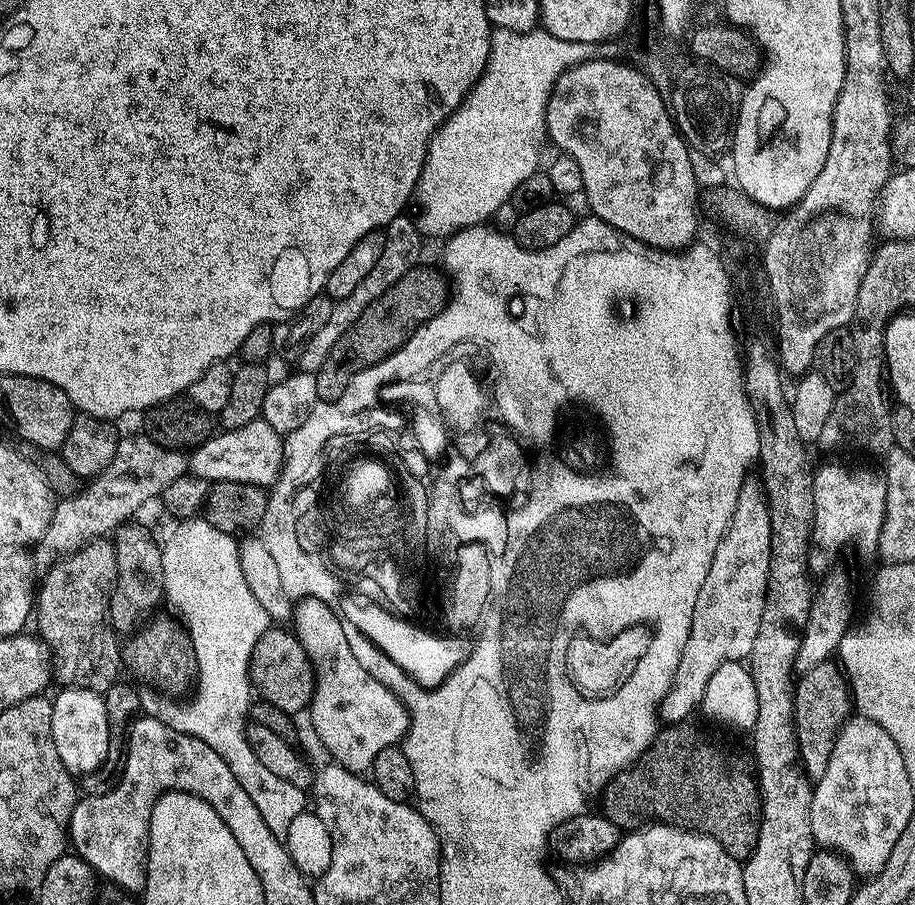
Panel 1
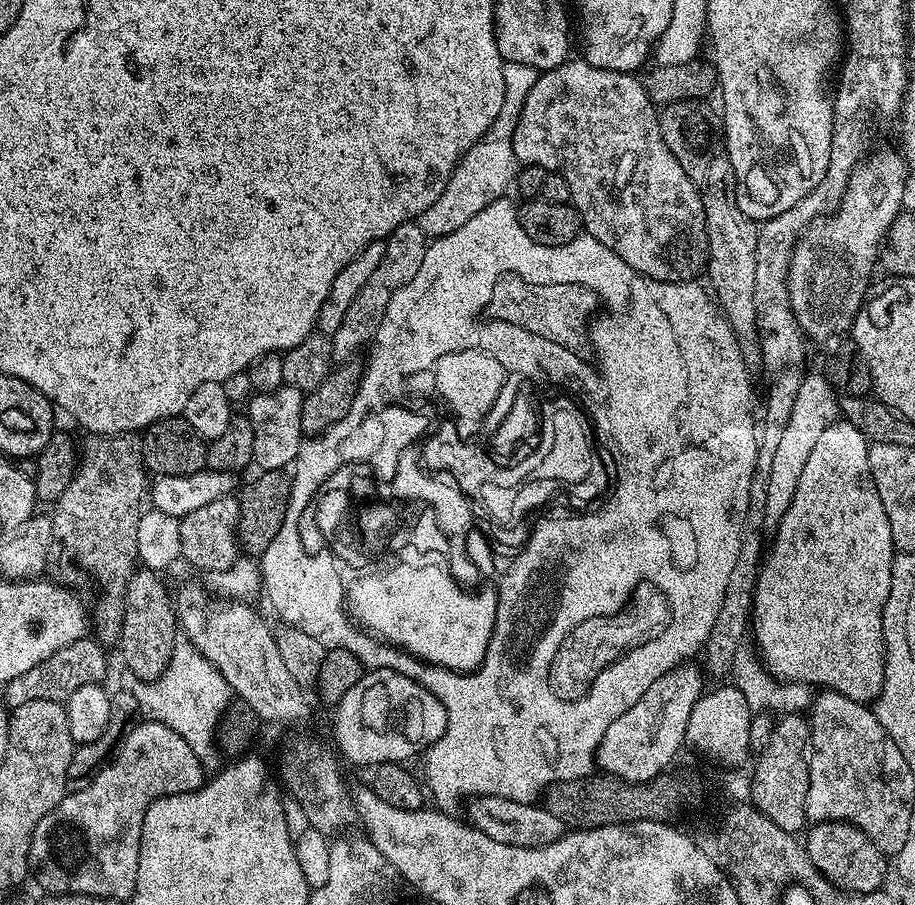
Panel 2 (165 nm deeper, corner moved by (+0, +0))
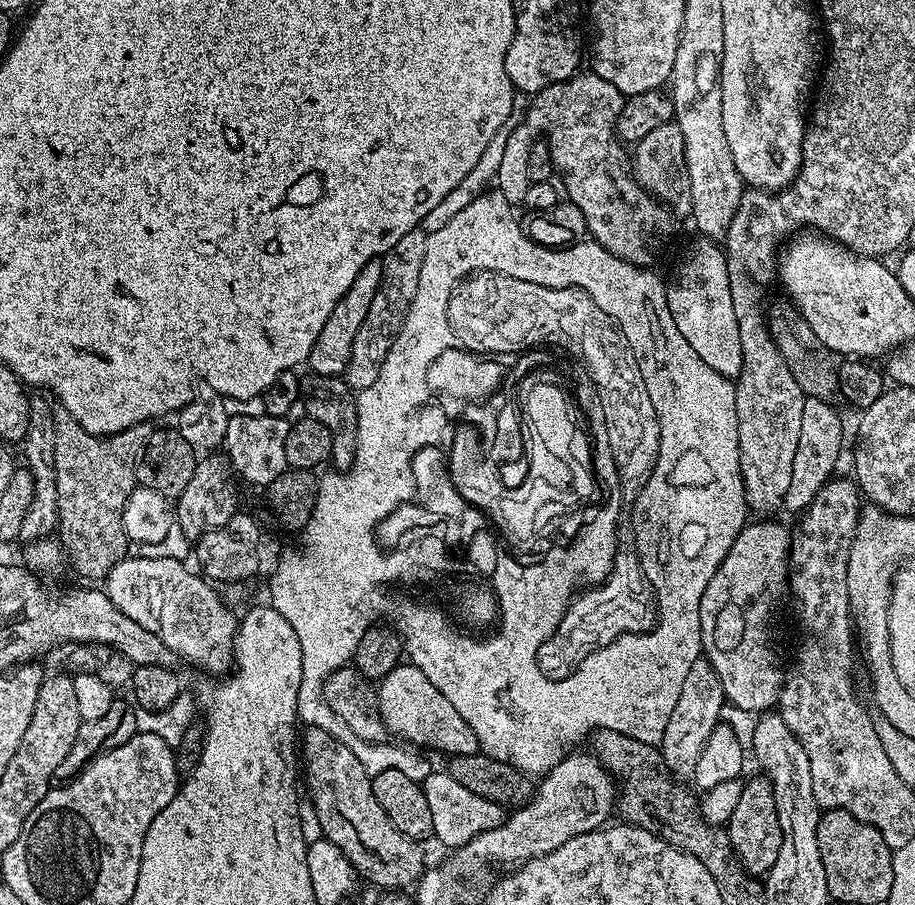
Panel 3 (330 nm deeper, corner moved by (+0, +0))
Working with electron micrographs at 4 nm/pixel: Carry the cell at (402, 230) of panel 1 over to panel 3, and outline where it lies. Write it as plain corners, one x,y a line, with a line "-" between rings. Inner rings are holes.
423,227
412,228
410,234
405,234
382,258
384,273
378,286
378,294
374,294
366,319
354,337
350,362
342,377
353,393
359,394
366,390
366,386
373,384
374,378
378,378
378,370
382,370
382,362
386,362
386,354
390,354
394,346
394,338
400,332
402,322
410,310
411,299
414,298
414,292
418,287
419,270
425,257
427,238
428,233

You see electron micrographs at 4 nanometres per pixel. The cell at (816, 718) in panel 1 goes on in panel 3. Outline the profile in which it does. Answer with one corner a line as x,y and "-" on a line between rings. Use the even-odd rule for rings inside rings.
759,775
753,780
744,780
742,796
727,822
726,831
732,843
732,855
740,867
750,876
764,878
774,862
778,862
778,850
782,850
782,826
778,826
772,781
767,775

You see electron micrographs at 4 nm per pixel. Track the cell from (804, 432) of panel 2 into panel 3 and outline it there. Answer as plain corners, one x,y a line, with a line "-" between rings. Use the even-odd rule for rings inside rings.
805,399
802,410
802,431
798,438
798,451
794,453
794,471
790,473
790,486
786,489
786,496
782,505
783,511
803,513
808,503
822,490
822,486
833,479
836,463
840,460
840,447
844,444
844,424
838,413
832,409
833,405
827,400

